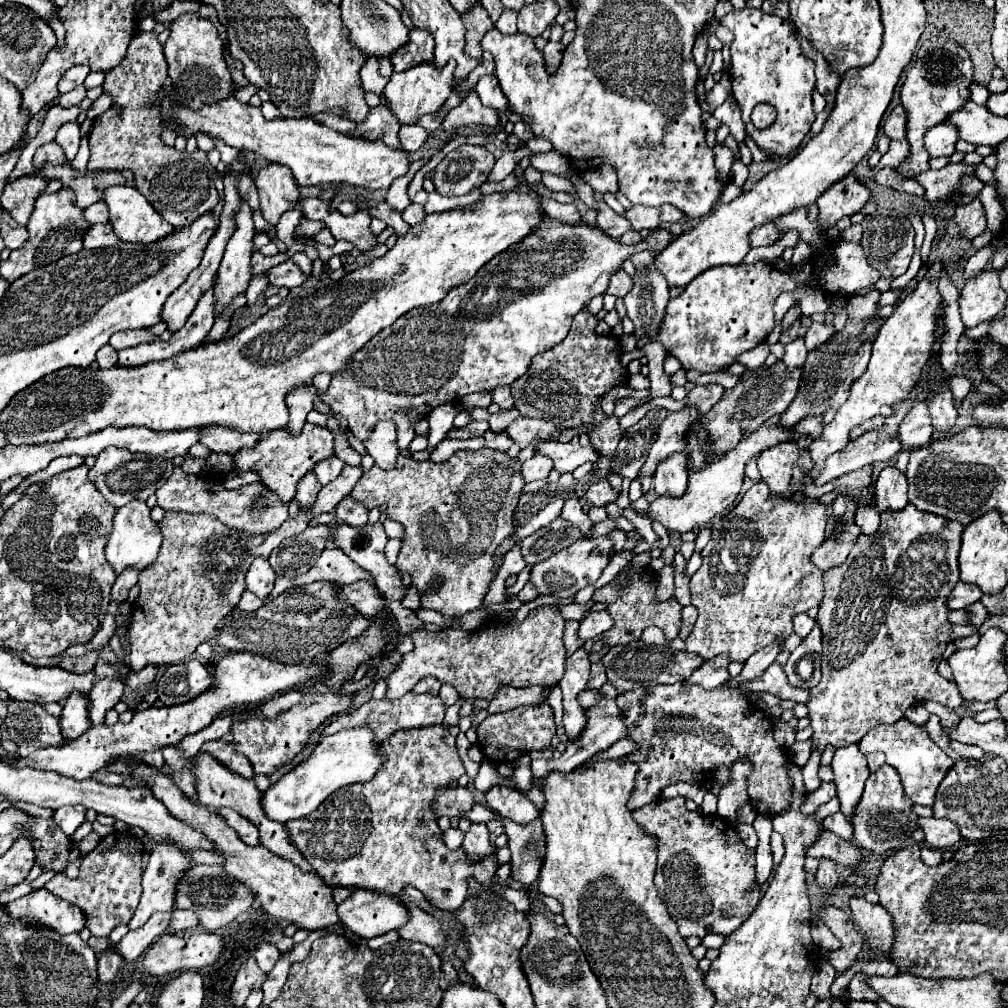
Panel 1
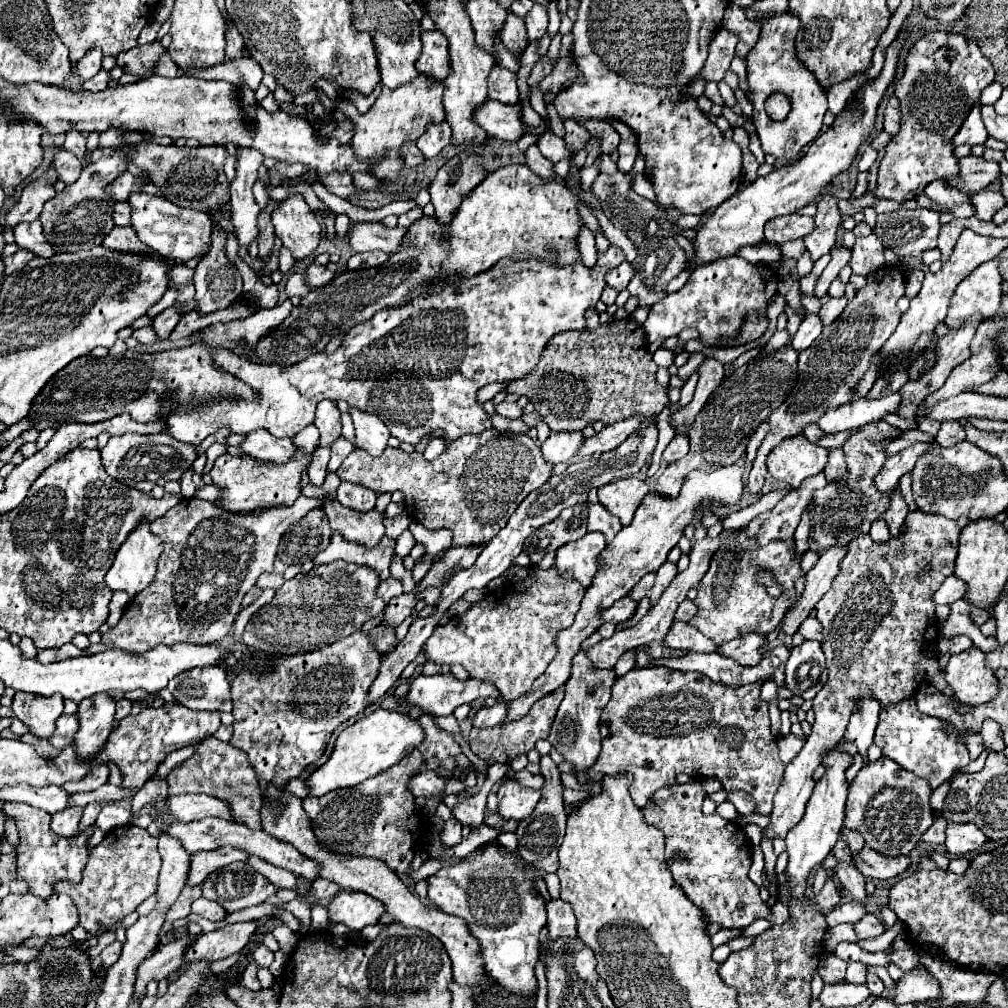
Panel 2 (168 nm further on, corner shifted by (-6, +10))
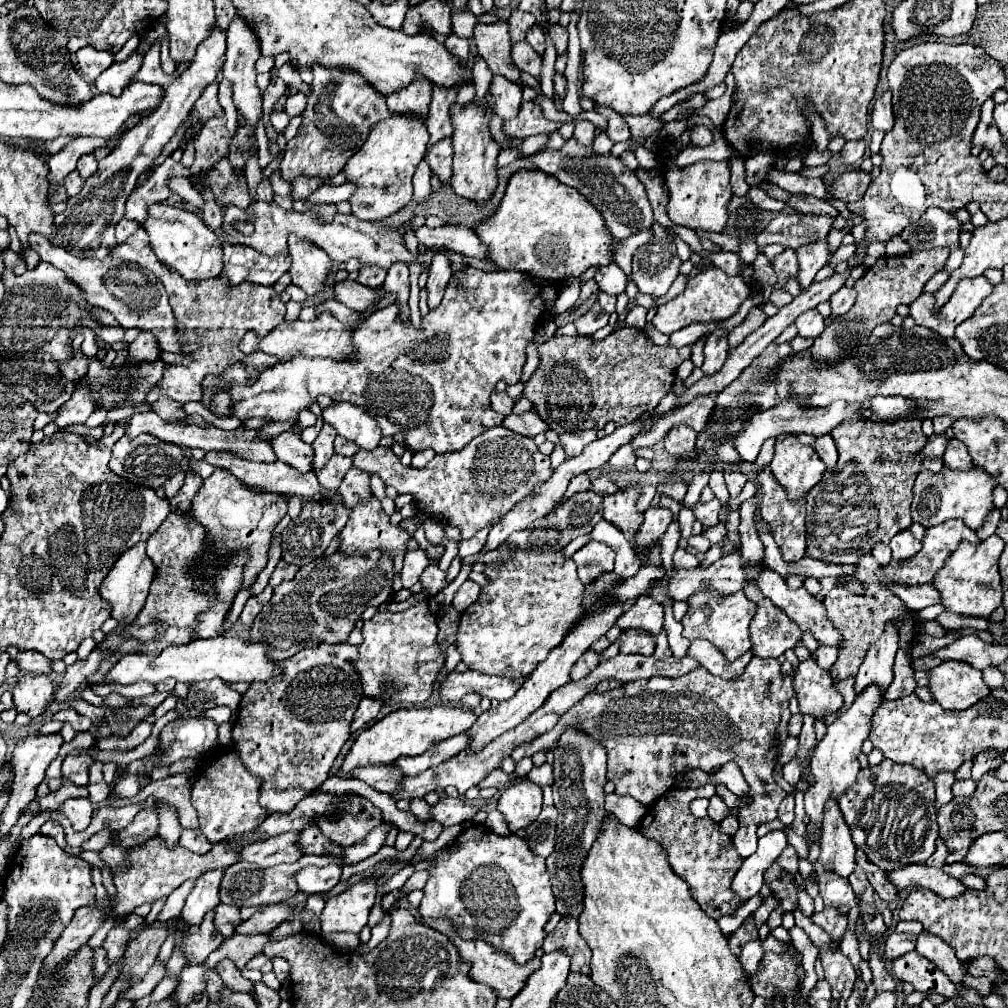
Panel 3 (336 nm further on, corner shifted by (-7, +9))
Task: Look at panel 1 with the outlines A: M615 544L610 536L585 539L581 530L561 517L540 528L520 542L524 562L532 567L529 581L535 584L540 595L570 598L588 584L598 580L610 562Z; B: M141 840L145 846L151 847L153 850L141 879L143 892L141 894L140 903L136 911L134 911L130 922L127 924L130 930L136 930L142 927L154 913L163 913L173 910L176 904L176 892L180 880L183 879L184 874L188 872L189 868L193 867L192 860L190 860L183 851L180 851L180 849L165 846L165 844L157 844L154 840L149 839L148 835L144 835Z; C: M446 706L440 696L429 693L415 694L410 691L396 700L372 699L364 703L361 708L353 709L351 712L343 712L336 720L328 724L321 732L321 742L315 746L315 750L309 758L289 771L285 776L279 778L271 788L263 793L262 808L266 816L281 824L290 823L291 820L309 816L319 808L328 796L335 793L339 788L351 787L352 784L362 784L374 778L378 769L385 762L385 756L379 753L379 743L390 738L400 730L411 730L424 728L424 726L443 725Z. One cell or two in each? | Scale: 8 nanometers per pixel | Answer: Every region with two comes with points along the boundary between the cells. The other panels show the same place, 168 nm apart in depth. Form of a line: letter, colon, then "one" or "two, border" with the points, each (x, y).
A: two, border (583, 538), (556, 551), (533, 566)
B: one
C: two, border (321, 738), (349, 727), (364, 726), (369, 727), (373, 731), (374, 739), (378, 743)

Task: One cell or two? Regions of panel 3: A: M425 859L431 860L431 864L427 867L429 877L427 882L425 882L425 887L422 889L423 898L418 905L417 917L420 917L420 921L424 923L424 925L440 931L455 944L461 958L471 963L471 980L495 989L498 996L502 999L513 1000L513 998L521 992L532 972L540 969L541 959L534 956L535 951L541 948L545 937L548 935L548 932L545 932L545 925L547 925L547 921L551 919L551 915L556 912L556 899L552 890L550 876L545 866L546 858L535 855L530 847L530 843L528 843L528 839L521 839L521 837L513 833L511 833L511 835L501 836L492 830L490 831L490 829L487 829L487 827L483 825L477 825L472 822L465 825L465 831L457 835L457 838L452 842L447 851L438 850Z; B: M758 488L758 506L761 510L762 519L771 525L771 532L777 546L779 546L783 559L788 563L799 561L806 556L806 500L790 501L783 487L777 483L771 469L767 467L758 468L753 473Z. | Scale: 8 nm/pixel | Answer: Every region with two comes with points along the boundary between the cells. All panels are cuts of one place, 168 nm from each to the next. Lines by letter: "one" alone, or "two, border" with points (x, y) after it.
A: two, border (420, 918), (446, 918), (464, 939), (485, 940), (519, 963), (534, 956)
B: one

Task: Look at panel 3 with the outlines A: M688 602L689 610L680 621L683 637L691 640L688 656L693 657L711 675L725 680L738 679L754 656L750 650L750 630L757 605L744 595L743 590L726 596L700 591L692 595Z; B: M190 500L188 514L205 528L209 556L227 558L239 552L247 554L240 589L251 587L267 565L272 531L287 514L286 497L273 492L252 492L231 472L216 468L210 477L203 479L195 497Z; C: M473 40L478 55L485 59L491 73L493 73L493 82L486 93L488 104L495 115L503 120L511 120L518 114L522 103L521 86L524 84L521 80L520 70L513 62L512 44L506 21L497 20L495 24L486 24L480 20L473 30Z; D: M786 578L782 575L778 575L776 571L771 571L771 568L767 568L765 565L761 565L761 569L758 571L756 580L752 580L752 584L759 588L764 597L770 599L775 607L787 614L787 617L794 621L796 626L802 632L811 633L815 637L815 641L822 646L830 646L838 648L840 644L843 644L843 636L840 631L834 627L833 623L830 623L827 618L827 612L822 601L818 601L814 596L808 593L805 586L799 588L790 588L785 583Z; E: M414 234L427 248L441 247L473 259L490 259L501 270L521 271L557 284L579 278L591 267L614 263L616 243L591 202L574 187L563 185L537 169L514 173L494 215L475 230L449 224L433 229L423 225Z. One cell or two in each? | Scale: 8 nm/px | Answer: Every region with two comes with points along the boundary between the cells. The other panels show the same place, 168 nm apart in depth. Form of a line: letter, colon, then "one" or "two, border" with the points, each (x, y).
A: two, border (691, 641), (696, 638), (708, 640), (729, 661), (750, 650)
B: one
C: two, border (493, 75), (501, 74), (520, 86)
D: one
E: two, border (474, 230), (474, 233), (487, 247), (488, 258)

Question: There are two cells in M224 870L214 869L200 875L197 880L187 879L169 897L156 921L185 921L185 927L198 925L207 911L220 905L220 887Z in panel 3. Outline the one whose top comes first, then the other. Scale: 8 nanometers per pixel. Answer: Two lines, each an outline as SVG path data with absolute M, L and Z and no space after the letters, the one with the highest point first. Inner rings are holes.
M214 869L195 880L179 918L181 923L185 921L185 927L199 926L207 911L215 910L216 905L221 904L219 891L223 874L224 870Z
M187 879L175 891L172 891L169 897L166 897L165 905L157 916L156 921L179 921L186 898L189 896L191 889L193 889L193 885L195 885L195 879Z

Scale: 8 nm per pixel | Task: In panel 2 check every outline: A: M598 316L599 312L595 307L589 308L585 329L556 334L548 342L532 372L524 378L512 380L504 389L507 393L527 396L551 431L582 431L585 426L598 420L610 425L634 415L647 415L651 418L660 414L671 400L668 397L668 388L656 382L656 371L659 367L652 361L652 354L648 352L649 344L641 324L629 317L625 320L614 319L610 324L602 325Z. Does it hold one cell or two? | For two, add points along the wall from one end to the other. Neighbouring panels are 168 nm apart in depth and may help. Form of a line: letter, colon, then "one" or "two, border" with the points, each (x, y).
A: one

